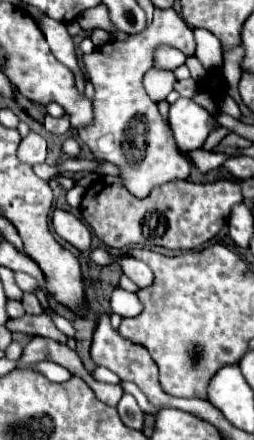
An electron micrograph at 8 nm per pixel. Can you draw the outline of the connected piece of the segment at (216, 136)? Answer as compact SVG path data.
M220 127L220 129L216 129L216 131L212 131L210 133L210 137L206 139L206 143L204 143L204 149L206 151L212 151L228 133L232 133L232 129L228 129L228 127Z

